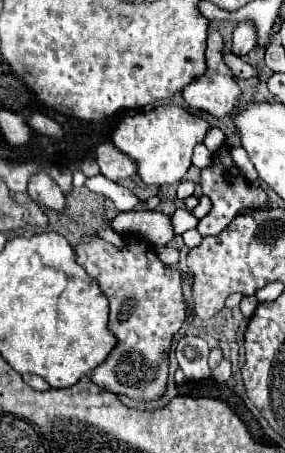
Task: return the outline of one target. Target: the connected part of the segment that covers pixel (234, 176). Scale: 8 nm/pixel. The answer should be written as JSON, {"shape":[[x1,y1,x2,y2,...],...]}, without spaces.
{"shape":[[223,144,219,152,213,154,213,162,209,168,201,170,201,190,203,194,207,194,213,202,211,212,199,220,199,234,201,236,211,236,211,234,219,234,241,210,249,210,249,208,263,208,267,204,267,194,261,188,249,188,243,174,239,172,239,168,233,164,231,156,229,156,229,146]]}

